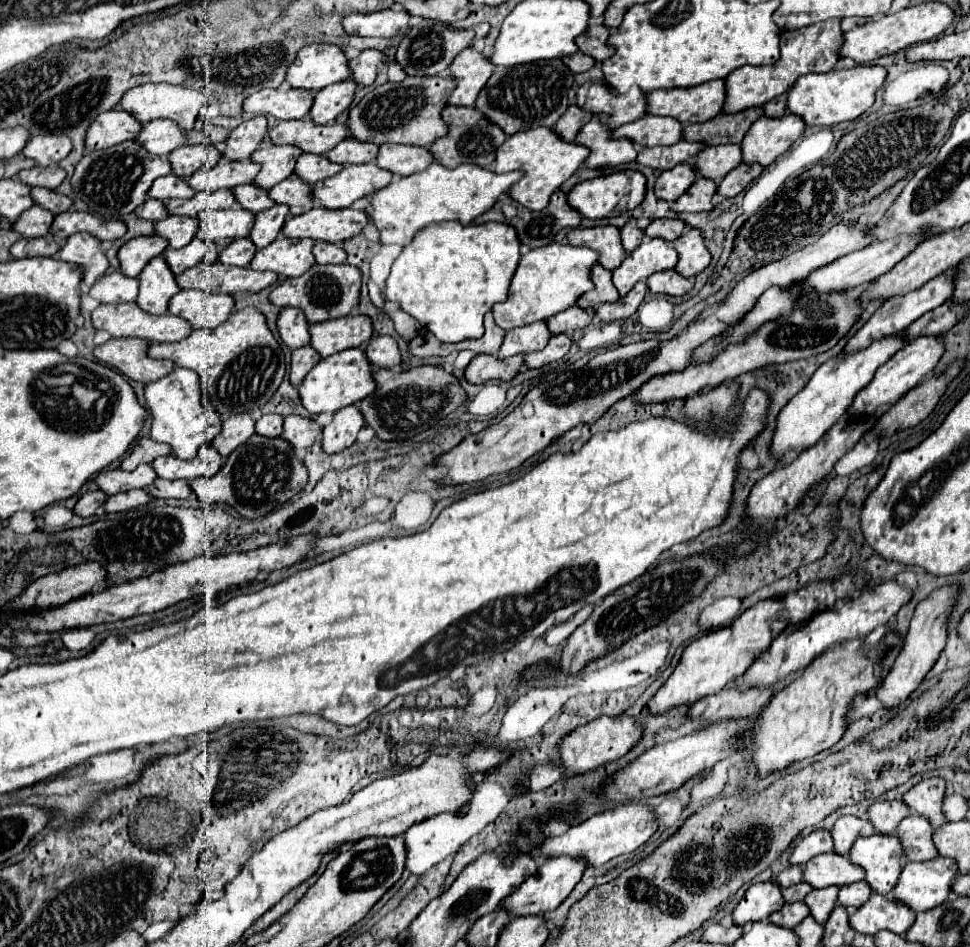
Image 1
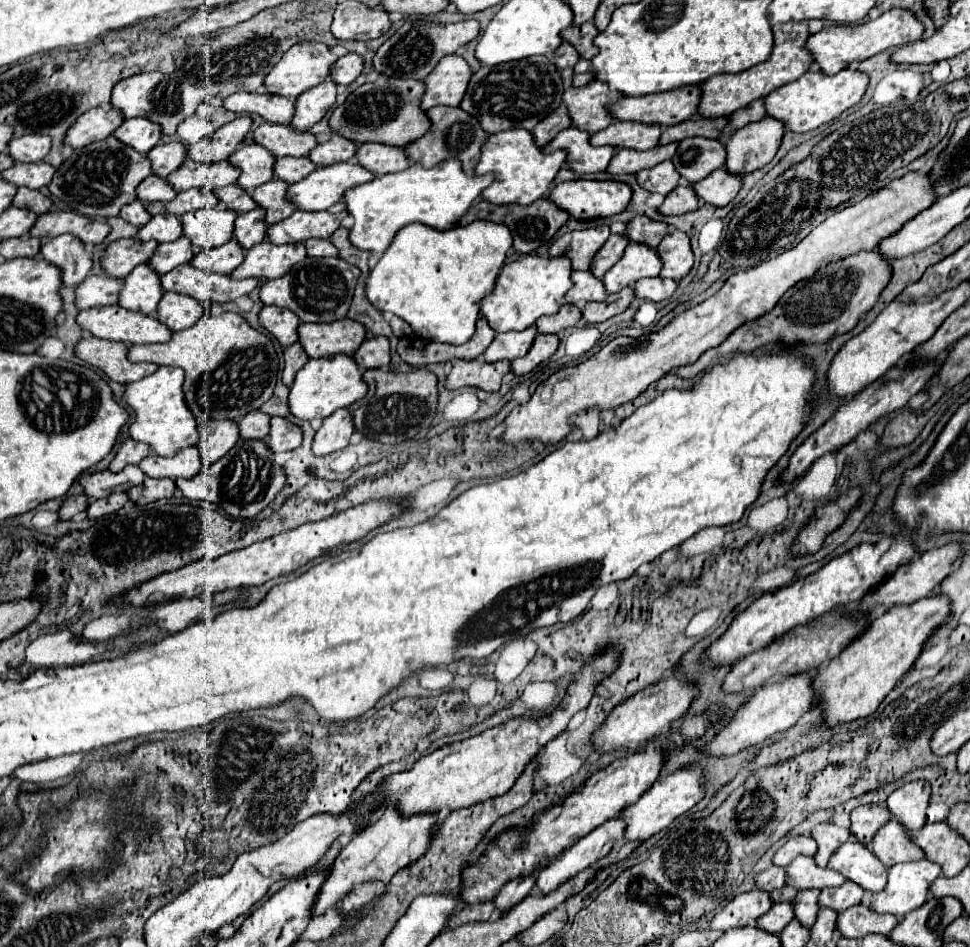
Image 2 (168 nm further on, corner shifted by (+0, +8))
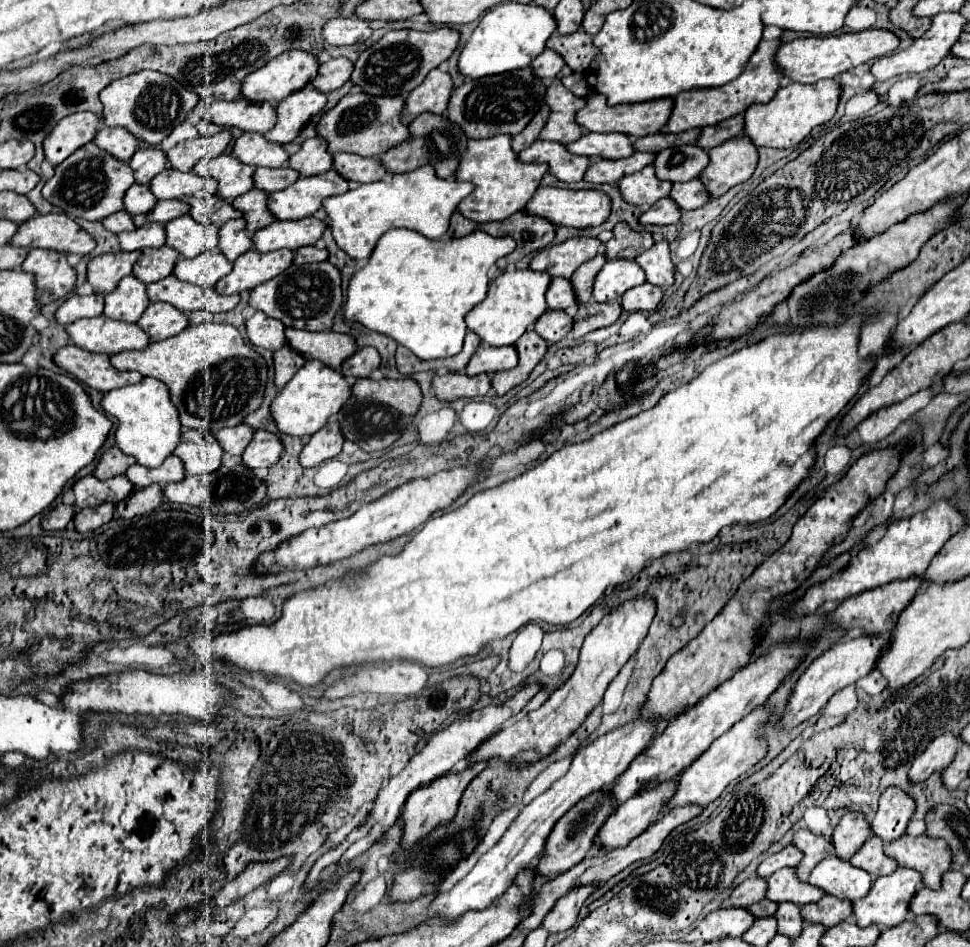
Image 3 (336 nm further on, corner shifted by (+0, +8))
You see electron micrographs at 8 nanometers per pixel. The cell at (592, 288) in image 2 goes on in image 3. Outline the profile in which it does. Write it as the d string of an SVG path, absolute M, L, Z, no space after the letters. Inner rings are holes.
M552 277L546 291L546 305L556 311L572 311L576 307L576 295L572 293L570 281L564 281L564 277Z

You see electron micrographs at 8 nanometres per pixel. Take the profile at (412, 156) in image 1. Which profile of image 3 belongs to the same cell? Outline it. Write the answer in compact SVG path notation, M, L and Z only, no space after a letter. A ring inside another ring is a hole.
M336 153L332 169L338 171L346 181L354 183L374 183L386 177L386 169L378 159L356 157L348 153Z

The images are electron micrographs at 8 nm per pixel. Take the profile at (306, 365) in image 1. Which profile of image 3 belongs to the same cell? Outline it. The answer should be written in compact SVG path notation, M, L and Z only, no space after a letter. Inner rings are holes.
M284 345L278 351L274 351L272 359L274 359L274 369L276 369L274 385L278 389L282 389L292 379L292 375L306 363L300 355L296 355L294 349L288 349L288 345Z

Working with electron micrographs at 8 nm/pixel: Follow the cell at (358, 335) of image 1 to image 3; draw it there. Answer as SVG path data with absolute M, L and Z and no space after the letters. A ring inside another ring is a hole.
M298 329L284 331L288 345L300 353L304 359L318 359L332 369L340 369L342 361L356 353L356 341L350 335L324 331L324 333L308 333Z

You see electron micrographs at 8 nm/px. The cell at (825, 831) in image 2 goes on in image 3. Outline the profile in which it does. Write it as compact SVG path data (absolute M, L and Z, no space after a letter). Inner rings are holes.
M798 829L794 831L794 839L792 845L796 849L802 851L802 861L796 867L796 877L798 881L808 881L808 873L816 867L818 861L826 859L828 855L832 855L832 843L826 837L818 837L808 829Z

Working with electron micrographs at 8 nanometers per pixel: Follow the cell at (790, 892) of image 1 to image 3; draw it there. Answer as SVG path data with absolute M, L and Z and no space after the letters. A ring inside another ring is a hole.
M762 899L760 903L748 907L748 911L750 911L756 919L760 919L760 917L770 917L770 915L776 913L776 909L778 909L778 905L772 905L772 901L764 901L764 899Z

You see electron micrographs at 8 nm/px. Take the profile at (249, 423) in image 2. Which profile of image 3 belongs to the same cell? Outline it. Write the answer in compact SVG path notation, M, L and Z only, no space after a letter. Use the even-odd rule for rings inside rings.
M236 425L236 427L226 427L214 433L216 441L220 443L220 447L224 449L224 453L228 455L240 455L244 453L248 441L252 439L254 429L248 425Z

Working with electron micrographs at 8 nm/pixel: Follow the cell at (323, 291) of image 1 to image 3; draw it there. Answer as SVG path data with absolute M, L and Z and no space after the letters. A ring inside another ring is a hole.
M328 261L302 265L302 267L292 265L278 277L270 279L268 283L256 285L250 291L250 299L248 299L248 305L252 309L282 321L286 327L304 329L304 331L330 331L332 319L340 311L342 303L344 303L344 295L340 287L340 273Z

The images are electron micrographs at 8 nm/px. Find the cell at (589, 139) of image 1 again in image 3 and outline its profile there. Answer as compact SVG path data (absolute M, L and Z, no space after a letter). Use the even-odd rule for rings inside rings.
M534 141L528 149L518 153L518 161L522 163L546 163L548 173L558 181L580 181L584 169L588 167L588 157L572 155L564 145L552 141Z

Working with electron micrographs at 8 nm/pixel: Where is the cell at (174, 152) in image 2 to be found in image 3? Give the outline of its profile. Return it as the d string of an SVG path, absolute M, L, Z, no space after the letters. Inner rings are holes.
M158 147L138 149L130 161L126 161L134 171L134 181L140 185L148 183L148 177L154 177L162 169L166 169L166 155Z

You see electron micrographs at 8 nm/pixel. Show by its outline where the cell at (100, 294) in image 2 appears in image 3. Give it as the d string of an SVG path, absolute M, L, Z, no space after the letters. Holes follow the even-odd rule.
M96 293L88 297L72 295L58 307L58 311L54 313L54 319L60 325L70 325L84 317L98 317L102 315L102 309L104 309L104 295L96 295Z

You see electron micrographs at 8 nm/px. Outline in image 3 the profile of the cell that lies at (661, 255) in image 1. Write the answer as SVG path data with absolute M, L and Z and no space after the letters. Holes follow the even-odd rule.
M612 259L612 261L606 261L606 265L598 271L592 287L592 297L598 303L618 301L628 289L644 281L646 281L644 271L634 261Z

